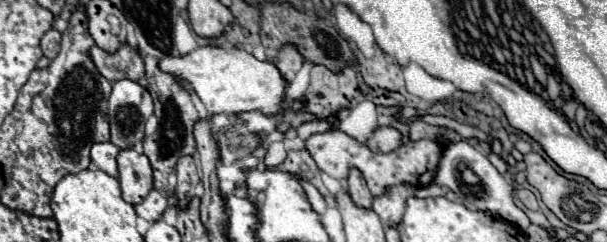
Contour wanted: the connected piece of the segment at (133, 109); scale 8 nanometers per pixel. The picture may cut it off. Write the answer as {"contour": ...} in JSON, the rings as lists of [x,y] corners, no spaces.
{"contour":[[[135,81],[113,83],[109,97],[111,143],[119,149],[131,149],[145,137],[145,123],[153,113],[153,99],[147,89]]]}

